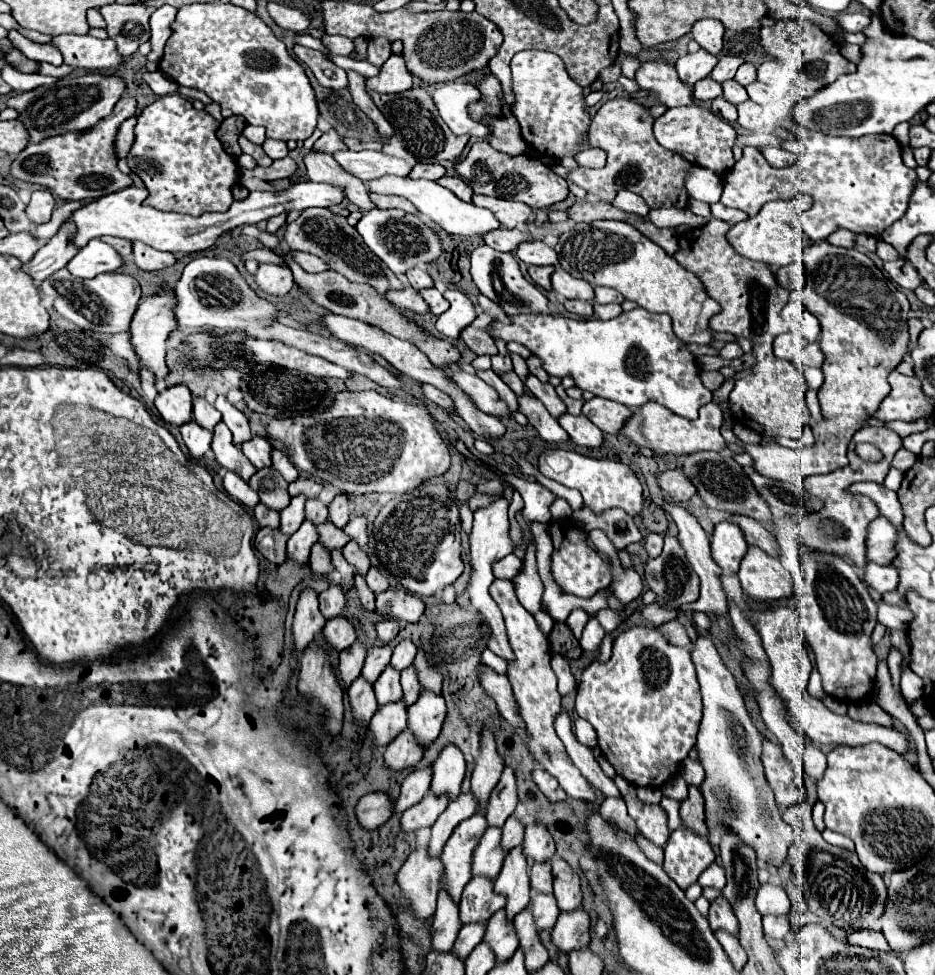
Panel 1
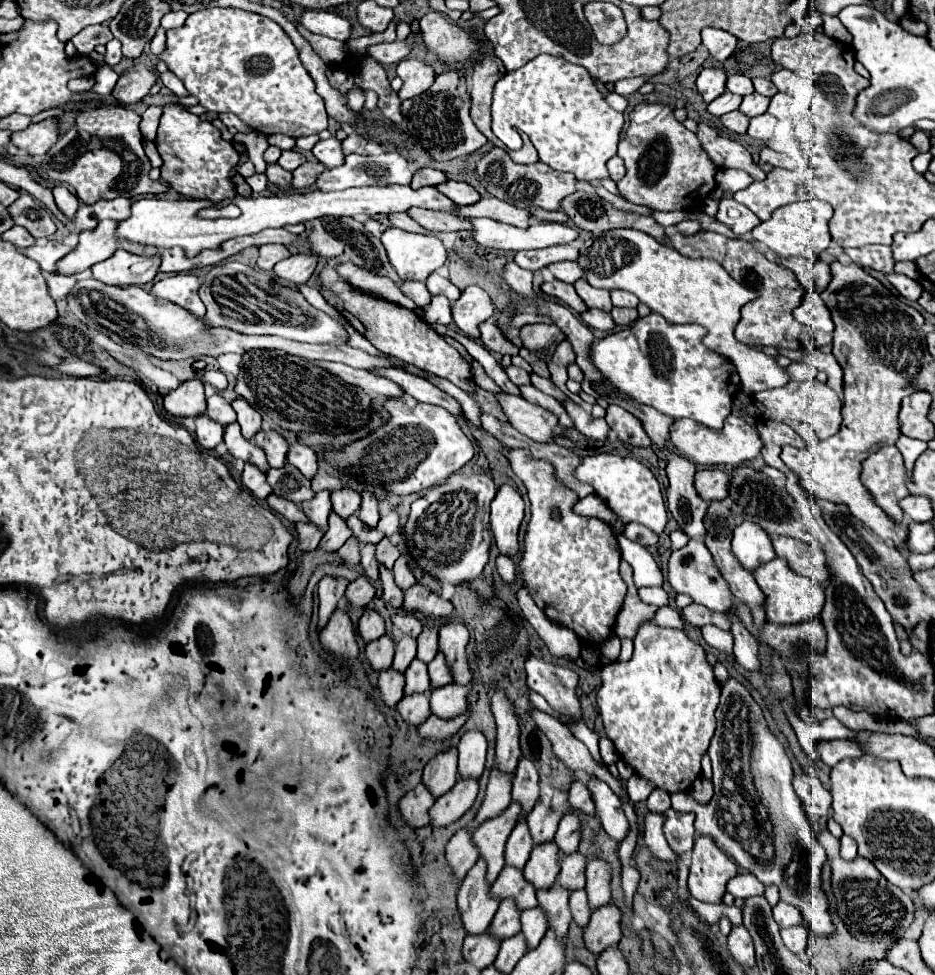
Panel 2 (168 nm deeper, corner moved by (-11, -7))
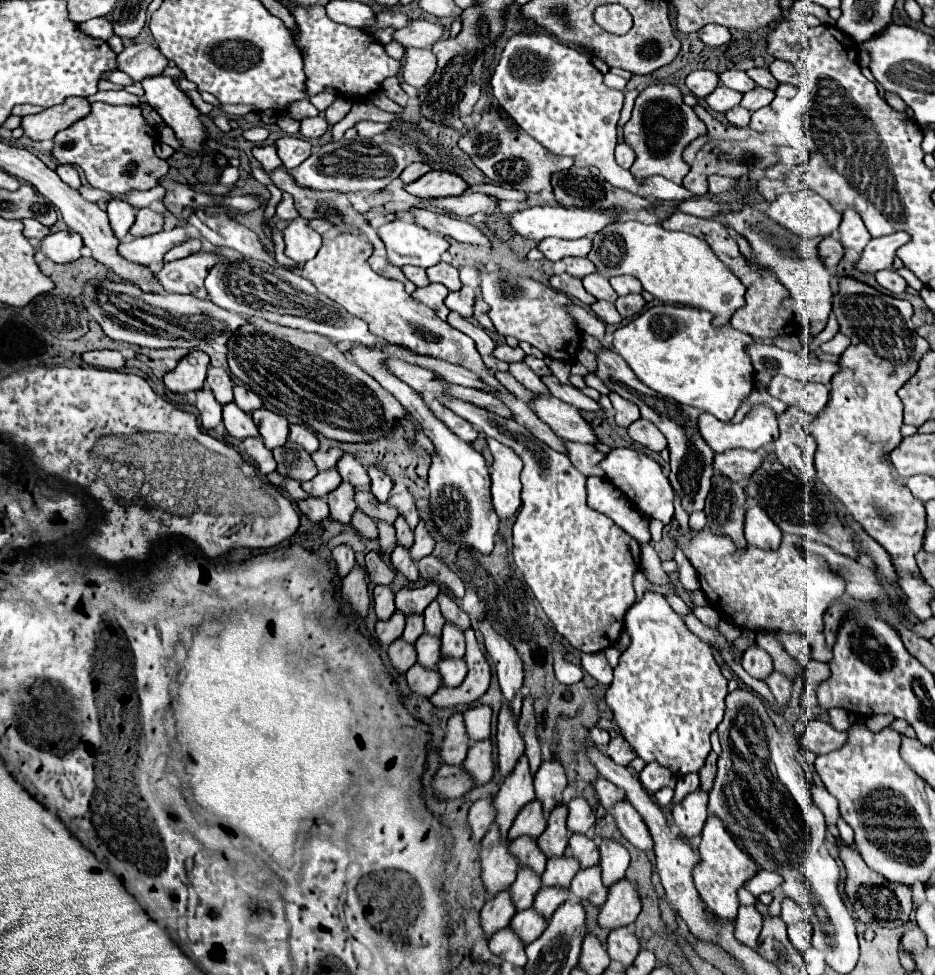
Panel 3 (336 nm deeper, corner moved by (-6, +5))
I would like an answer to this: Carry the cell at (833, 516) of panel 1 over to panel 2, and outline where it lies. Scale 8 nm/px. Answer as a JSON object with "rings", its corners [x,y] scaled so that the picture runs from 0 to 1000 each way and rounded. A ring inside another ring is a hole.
{"rings":[[[948,457],[933,466],[924,474],[920,492],[933,505],[939,519],[943,519],[950,529],[963,535],[967,525],[960,515],[973,507],[969,501],[969,480],[963,462],[958,457]]]}

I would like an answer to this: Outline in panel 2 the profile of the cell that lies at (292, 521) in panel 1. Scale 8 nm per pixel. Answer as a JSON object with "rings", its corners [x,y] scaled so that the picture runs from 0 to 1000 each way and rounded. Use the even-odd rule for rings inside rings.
{"rings":[[[347,503],[347,505],[340,505],[334,513],[327,513],[323,517],[323,523],[327,525],[329,533],[334,537],[340,537],[342,542],[349,542],[351,537],[351,527],[355,523],[355,515],[353,515],[353,505]]]}

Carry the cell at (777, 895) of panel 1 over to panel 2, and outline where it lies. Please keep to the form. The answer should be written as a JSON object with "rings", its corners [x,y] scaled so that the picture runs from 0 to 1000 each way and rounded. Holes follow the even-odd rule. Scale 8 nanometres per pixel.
{"rings":[[[832,925],[832,927],[828,929],[826,935],[828,935],[828,944],[830,944],[832,950],[836,950],[836,952],[858,948],[858,939],[856,939],[856,935],[853,935],[851,931],[847,931],[845,927],[836,927],[836,925]]]}

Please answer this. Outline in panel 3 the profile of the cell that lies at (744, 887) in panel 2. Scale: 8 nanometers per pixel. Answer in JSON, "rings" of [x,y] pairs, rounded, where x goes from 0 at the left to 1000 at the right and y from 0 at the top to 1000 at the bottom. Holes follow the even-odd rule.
{"rings":[[[810,892],[799,905],[797,905],[797,913],[801,913],[805,919],[812,919],[816,915],[827,915],[829,911],[833,911],[835,907],[835,898],[831,898],[829,894],[820,894],[820,892]]]}

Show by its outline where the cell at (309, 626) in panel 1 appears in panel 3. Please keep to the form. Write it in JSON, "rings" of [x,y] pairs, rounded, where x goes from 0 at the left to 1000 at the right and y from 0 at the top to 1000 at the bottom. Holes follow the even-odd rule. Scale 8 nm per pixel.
{"rings":[[[360,560],[354,564],[356,576],[358,576],[358,585],[360,585],[360,593],[367,595],[378,583],[380,583],[380,568],[373,560]]]}

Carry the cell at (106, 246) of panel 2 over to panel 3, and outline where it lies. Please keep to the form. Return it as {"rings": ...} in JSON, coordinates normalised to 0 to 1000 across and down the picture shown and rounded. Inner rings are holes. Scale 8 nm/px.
{"rings":[[[121,205],[121,209],[114,209],[114,222],[117,222],[117,230],[121,234],[121,240],[125,246],[132,246],[140,234],[140,230],[144,228],[144,215],[132,207],[132,205]]]}

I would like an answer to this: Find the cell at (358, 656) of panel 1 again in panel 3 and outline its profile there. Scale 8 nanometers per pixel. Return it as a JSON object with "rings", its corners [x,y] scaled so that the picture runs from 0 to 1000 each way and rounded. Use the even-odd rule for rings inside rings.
{"rings":[[[422,628],[422,632],[418,632],[414,638],[401,640],[401,652],[410,663],[416,663],[431,650],[431,644],[433,644],[433,632]]]}

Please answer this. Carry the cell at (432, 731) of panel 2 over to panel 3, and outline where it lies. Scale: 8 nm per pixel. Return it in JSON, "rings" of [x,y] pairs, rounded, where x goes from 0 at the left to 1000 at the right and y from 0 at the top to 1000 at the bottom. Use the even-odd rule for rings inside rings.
{"rings":[[[504,644],[497,648],[495,677],[499,679],[499,693],[497,693],[495,702],[489,706],[476,706],[476,704],[470,706],[461,714],[461,722],[465,726],[484,726],[484,724],[495,724],[495,722],[506,722],[523,706],[525,687],[508,656],[508,648]]]}

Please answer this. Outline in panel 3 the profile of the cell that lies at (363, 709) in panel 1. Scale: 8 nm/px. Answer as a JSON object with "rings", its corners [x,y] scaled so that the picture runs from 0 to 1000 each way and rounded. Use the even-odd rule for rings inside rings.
{"rings":[[[425,654],[416,663],[416,677],[418,677],[418,683],[427,691],[433,691],[444,681],[444,665],[442,665],[442,661],[435,661],[429,654]]]}

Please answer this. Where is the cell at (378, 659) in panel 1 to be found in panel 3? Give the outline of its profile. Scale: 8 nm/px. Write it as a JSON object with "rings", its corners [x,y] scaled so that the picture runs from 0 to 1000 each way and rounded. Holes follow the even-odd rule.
{"rings":[[[435,632],[433,648],[429,650],[429,654],[433,658],[440,658],[442,661],[450,650],[452,650],[452,632]]]}

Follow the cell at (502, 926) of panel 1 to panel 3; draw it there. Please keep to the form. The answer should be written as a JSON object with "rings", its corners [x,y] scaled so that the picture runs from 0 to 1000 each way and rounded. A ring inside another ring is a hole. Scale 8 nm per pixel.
{"rings":[[[579,911],[572,917],[570,923],[570,933],[576,935],[583,944],[587,944],[591,939],[591,935],[606,923],[609,913],[598,913],[598,911]]]}

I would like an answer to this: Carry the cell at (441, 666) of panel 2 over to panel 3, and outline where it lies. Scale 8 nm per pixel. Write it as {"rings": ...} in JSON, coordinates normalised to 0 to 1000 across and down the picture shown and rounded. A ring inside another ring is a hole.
{"rings":[[[476,640],[472,650],[472,675],[495,675],[495,661],[495,648],[484,640]]]}

